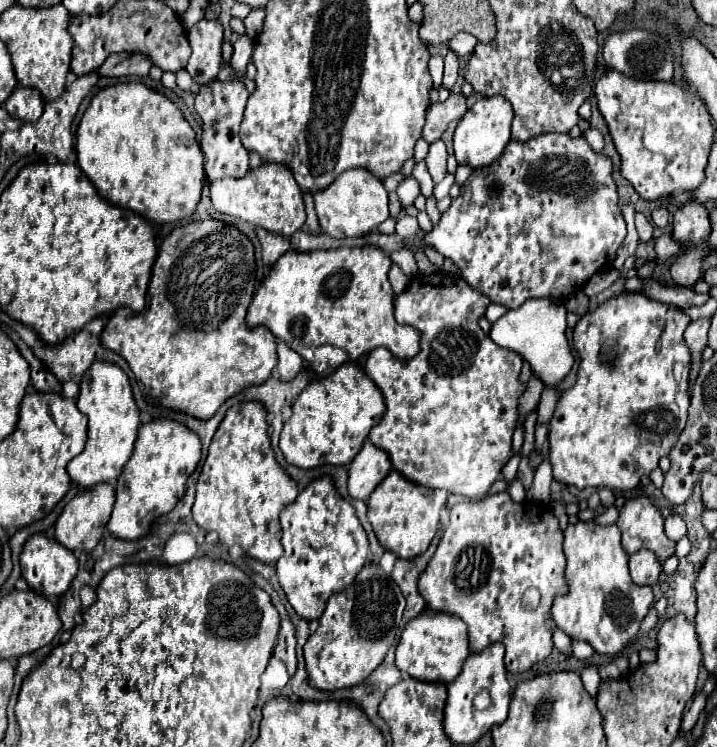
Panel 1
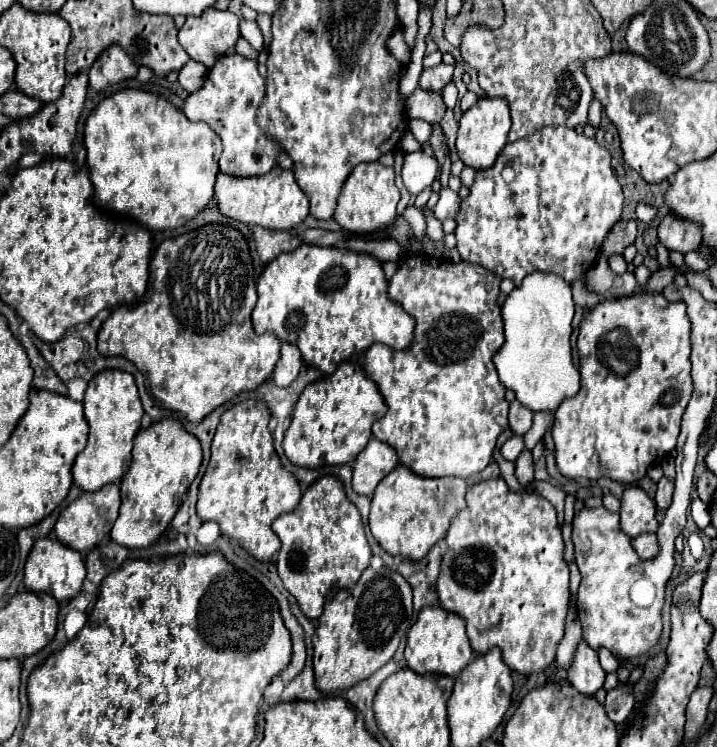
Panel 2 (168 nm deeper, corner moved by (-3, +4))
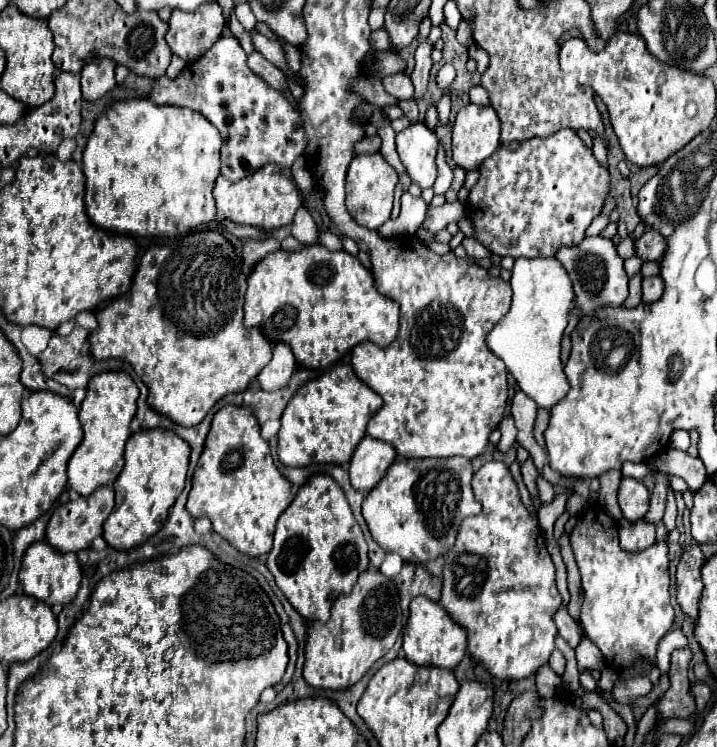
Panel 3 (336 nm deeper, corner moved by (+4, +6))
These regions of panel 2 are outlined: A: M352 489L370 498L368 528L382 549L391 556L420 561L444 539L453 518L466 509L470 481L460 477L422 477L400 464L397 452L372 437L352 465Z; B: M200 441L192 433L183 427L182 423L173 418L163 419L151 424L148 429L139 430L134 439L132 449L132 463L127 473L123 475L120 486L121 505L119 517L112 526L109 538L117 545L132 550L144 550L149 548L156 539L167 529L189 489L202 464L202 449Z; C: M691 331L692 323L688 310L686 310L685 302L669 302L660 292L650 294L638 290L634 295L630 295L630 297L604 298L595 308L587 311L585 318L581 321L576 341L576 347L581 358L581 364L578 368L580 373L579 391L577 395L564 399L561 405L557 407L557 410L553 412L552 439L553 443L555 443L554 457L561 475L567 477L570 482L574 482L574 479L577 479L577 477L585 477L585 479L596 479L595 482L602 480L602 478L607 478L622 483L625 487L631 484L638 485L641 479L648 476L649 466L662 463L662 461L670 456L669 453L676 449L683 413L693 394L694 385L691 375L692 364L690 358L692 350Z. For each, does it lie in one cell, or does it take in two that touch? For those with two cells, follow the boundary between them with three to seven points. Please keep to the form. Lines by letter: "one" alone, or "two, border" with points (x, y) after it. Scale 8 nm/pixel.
A: two, border (400, 464), (395, 466), (376, 485), (371, 498)
B: one
C: one

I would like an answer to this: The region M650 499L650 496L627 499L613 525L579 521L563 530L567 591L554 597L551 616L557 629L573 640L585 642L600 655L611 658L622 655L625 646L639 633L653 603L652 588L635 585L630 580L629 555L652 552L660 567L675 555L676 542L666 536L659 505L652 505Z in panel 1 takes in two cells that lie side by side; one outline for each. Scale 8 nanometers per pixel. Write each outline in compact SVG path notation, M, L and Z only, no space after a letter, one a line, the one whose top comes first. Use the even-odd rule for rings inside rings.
M650 496L627 499L619 510L620 516L615 525L619 528L622 548L628 556L641 551L652 552L658 560L659 566L663 567L666 560L675 555L676 542L666 536L665 520L659 511L659 505L652 505L650 499Z
M579 521L576 524L568 524L563 530L563 556L566 558L564 579L567 591L558 594L552 602L551 616L554 624L561 632L573 640L585 642L600 655L615 658L622 655L627 644L639 633L644 617L647 617L653 603L653 591L649 586L635 585L630 580L628 560L621 544L619 528L613 525L601 525L599 522Z

